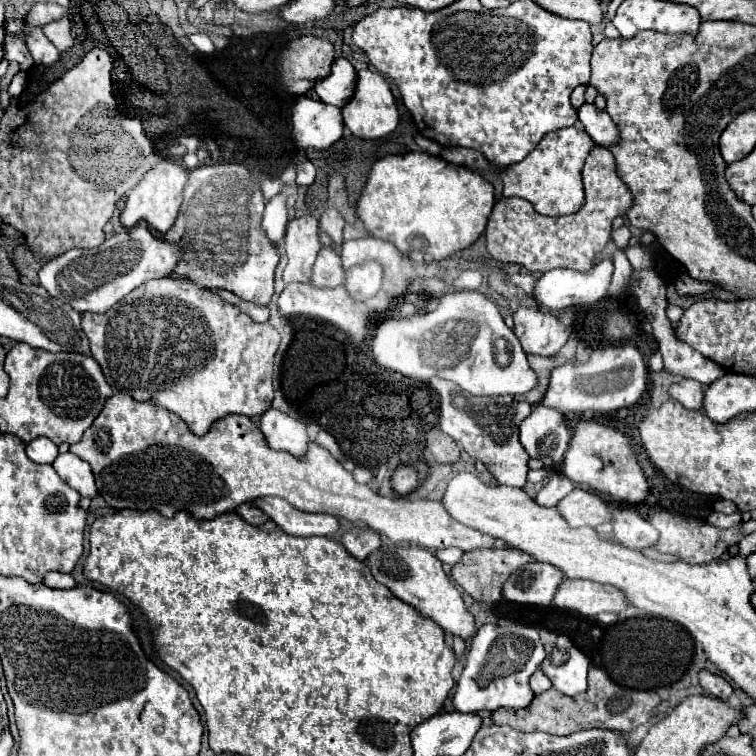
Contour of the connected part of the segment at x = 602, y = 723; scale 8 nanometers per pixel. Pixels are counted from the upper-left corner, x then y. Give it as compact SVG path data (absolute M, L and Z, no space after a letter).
M592 669L588 673L588 689L582 695L566 697L554 689L544 691L542 695L536 695L530 703L530 707L518 709L518 711L506 711L502 715L502 709L494 711L490 715L492 725L510 725L516 731L544 731L550 735L570 735L580 729L616 729L622 733L630 733L638 725L650 721L654 715L654 707L658 707L660 697L654 691L638 691L638 689L626 689L616 685L604 669Z

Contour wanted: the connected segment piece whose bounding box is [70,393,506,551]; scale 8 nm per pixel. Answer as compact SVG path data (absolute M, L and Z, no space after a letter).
M114 393L106 399L104 409L94 419L92 427L84 431L82 439L70 445L70 451L90 463L96 477L96 487L102 499L112 509L156 509L166 517L172 517L176 511L190 511L196 519L216 519L222 513L236 509L242 503L256 501L262 497L280 497L292 507L304 513L328 513L334 517L344 517L362 527L370 527L380 535L386 535L392 543L418 545L430 551L444 547L458 547L462 551L474 551L478 547L506 547L500 539L482 535L458 521L454 521L438 501L428 499L404 499L404 497L386 497L380 491L370 489L354 481L352 473L346 471L340 461L336 461L326 449L316 443L310 443L302 457L296 457L288 451L274 451L260 427L246 415L226 415L218 419L204 437L196 437L188 425L174 413L132 399L126 393Z

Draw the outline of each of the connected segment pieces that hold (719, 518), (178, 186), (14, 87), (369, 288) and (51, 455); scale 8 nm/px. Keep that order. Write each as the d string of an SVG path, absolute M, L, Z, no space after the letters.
M710 513L710 517L708 517L708 523L716 525L716 527L734 527L734 525L740 525L740 523L742 523L742 517L740 517L740 513L734 513L734 515Z
M164 159L158 161L144 175L144 179L128 193L124 211L120 215L122 225L132 227L138 221L146 221L158 233L166 233L178 217L178 211L180 211L180 205L182 205L182 189L184 189L186 181L188 181L188 171L182 165L176 165L176 163L170 163L170 161L164 161Z
M25 72L17 73L9 86L10 96L20 96L27 88L28 76Z
M362 263L362 265L346 269L344 277L346 277L344 287L346 287L348 295L354 301L364 303L380 291L382 267L378 267L378 263Z
M38 437L30 441L26 451L28 451L28 457L36 463L52 463L58 455L58 447L48 437Z

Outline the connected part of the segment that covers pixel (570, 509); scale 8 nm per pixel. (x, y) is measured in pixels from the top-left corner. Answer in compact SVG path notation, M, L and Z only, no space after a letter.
M574 489L556 505L558 513L566 519L570 527L596 527L610 521L610 509L606 501L584 489Z

